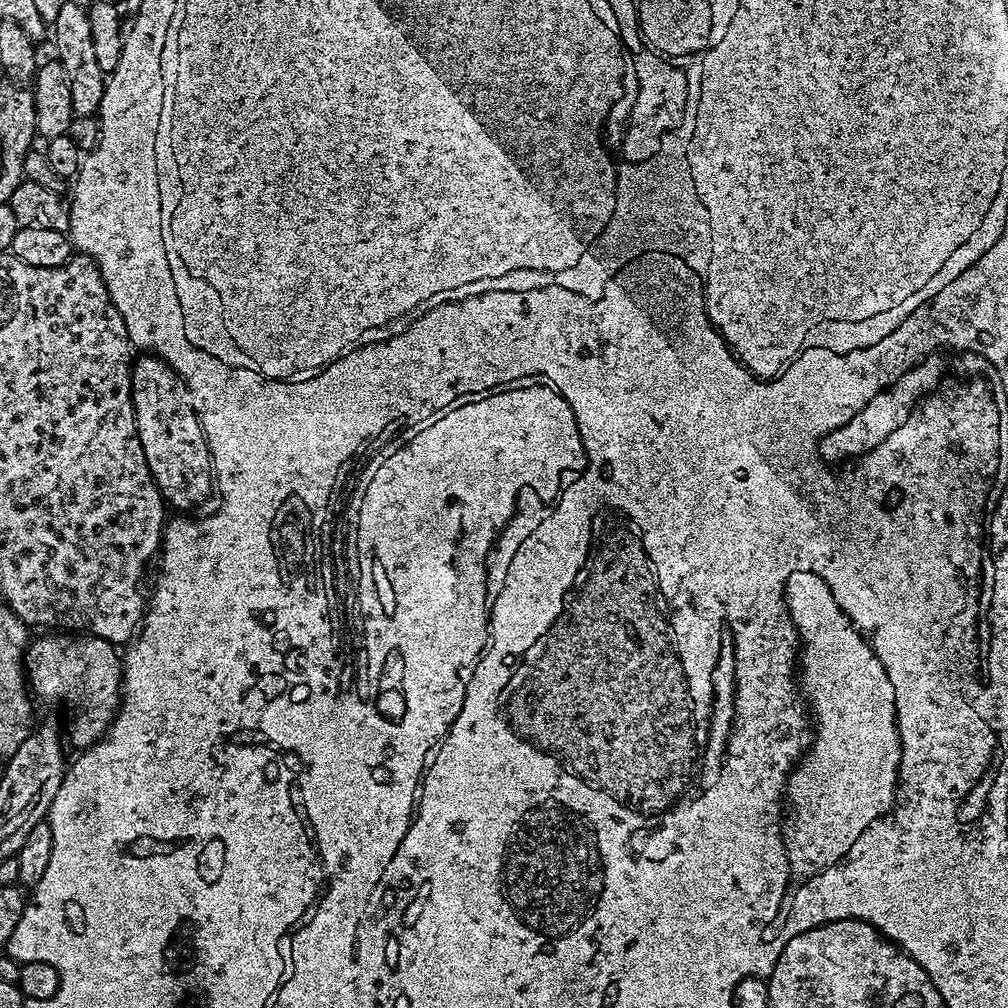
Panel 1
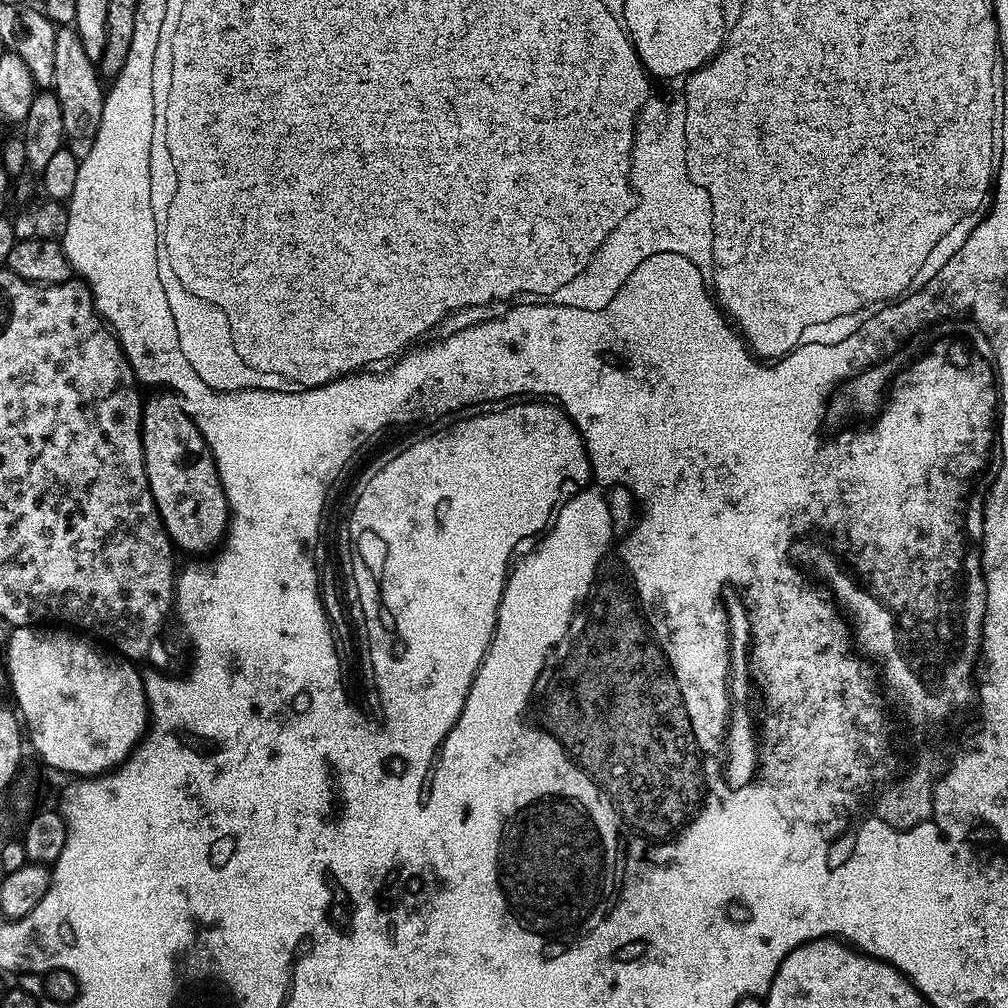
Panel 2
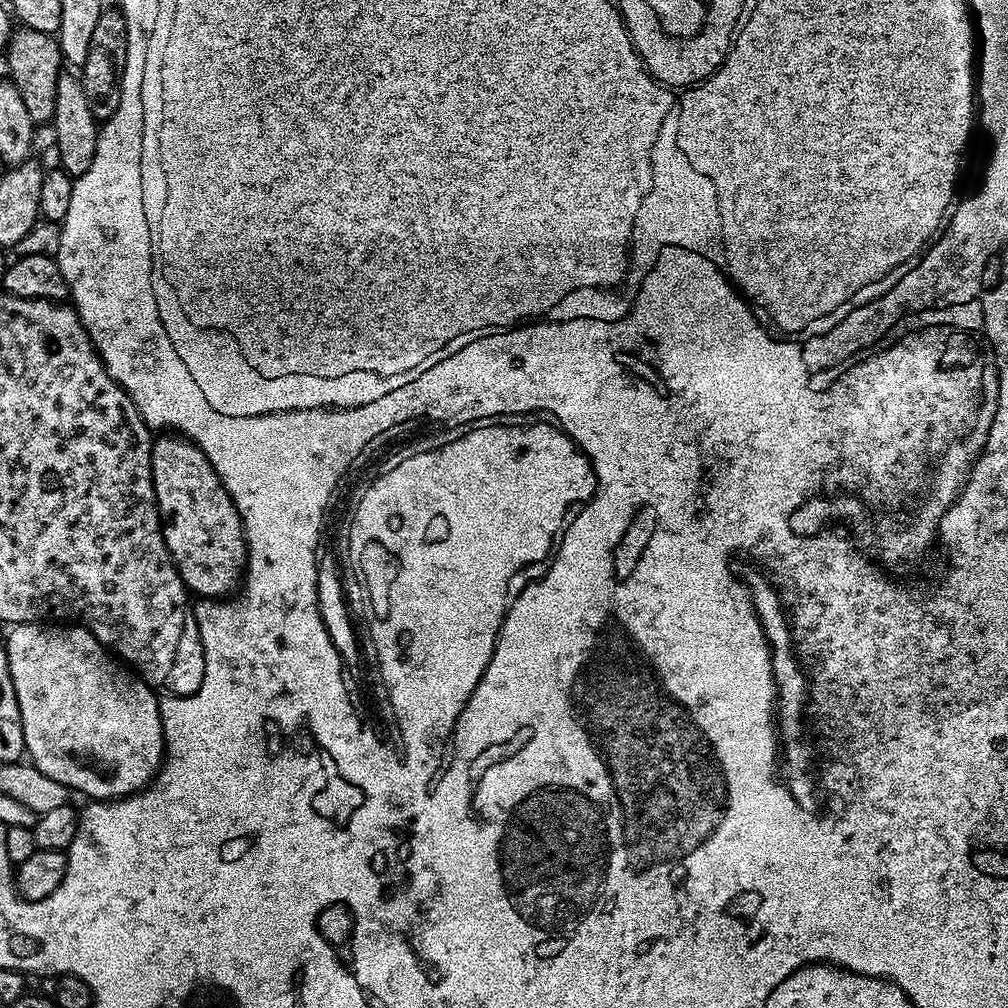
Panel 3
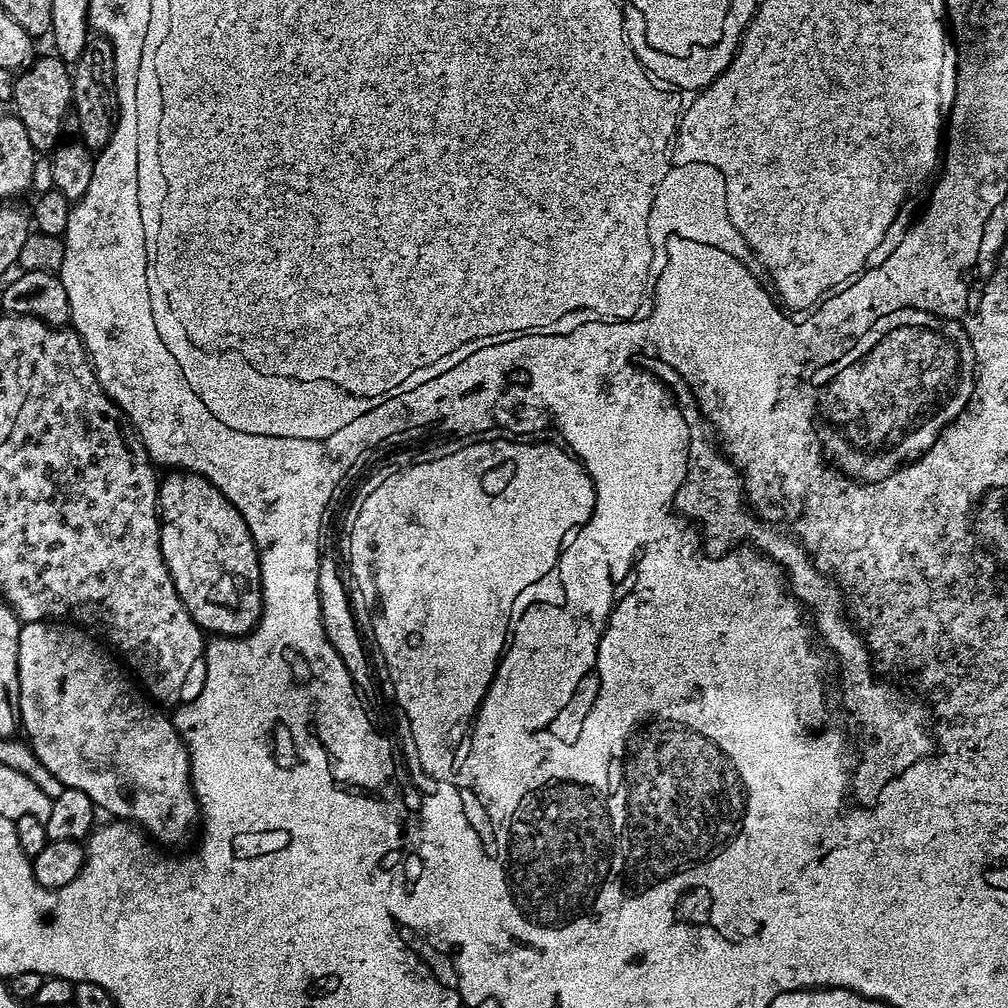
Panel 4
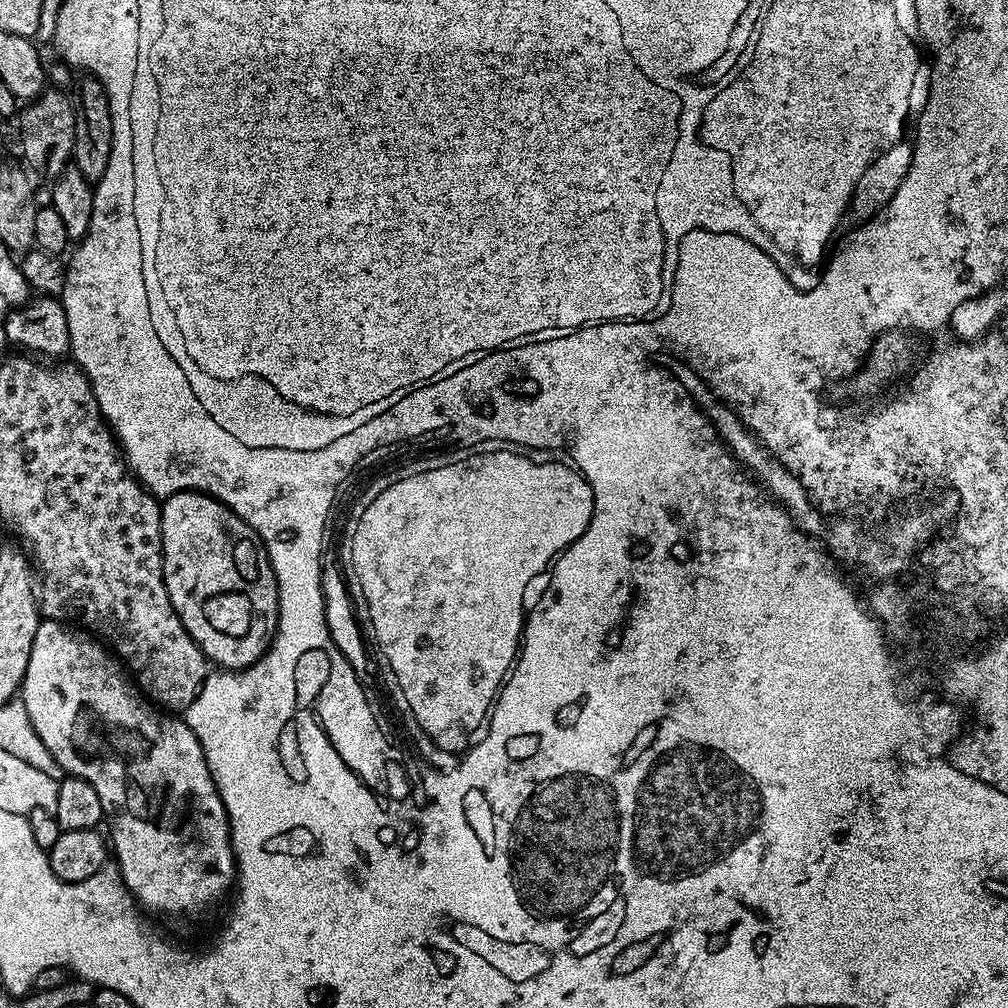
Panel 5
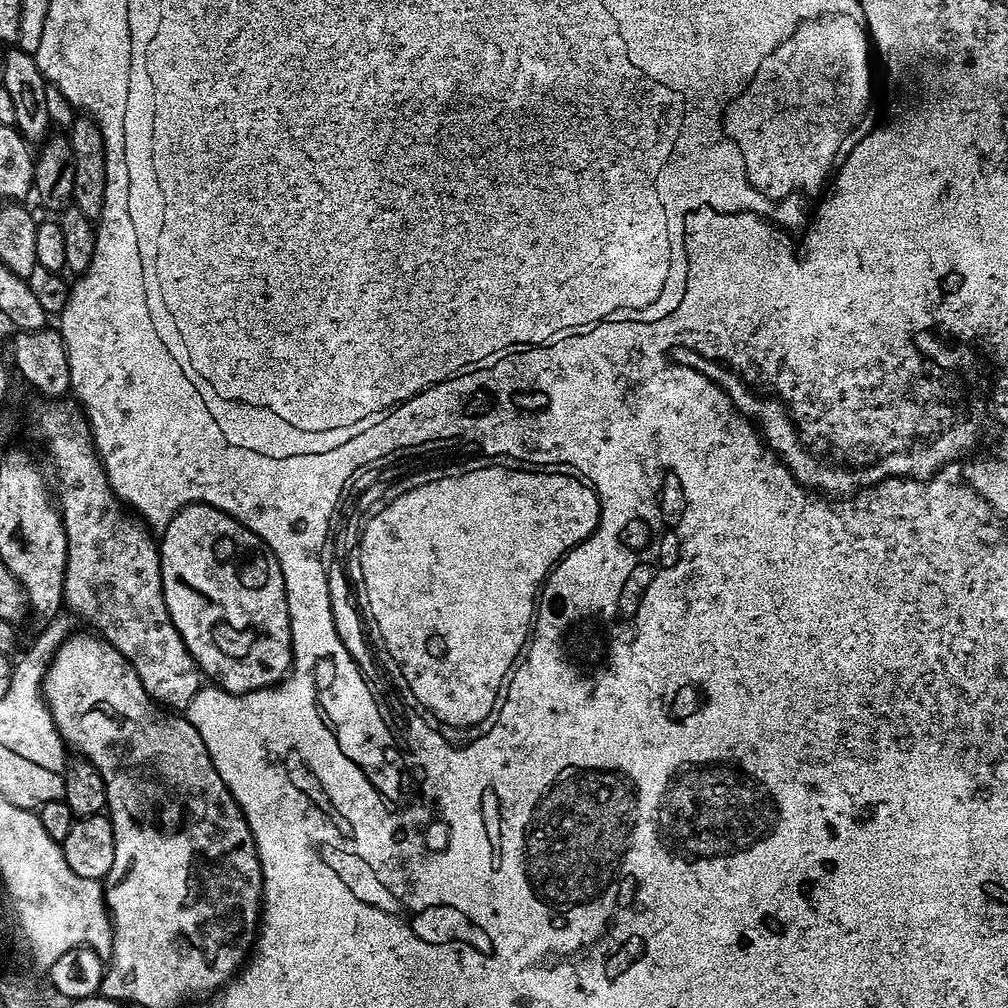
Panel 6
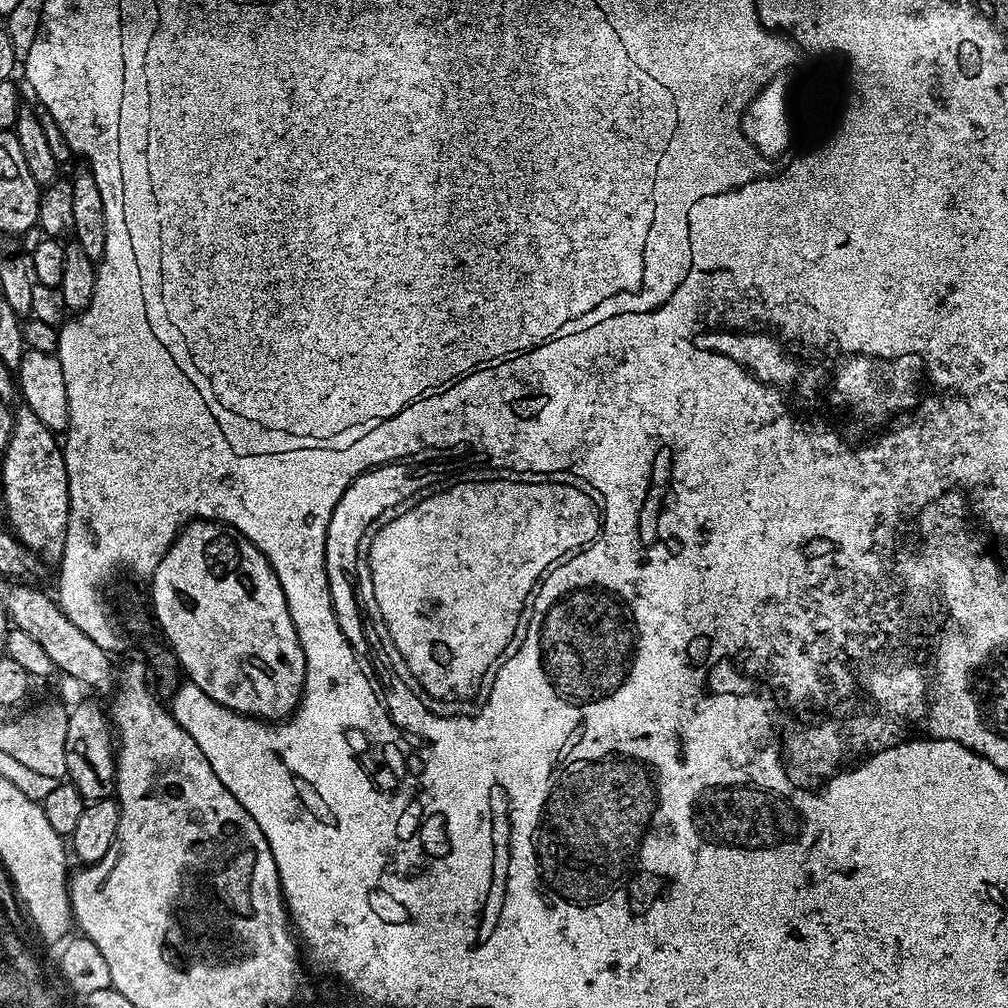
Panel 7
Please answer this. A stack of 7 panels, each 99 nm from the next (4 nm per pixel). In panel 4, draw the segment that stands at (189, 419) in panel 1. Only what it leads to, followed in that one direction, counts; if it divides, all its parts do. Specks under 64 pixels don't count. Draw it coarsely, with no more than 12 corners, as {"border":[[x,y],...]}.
{"border":[[205,476],[158,484],[160,549],[205,633],[260,622],[260,555]]}

